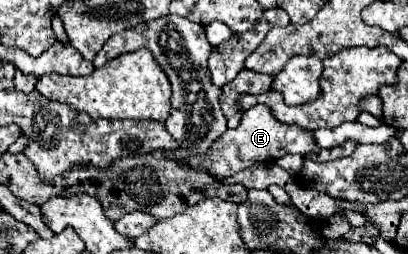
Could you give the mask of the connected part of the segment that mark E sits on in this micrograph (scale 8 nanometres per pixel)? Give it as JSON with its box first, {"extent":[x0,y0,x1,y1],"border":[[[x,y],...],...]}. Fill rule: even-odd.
{"extent":[191,105,319,177],"border":[[[255,105],[243,113],[243,119],[237,129],[227,129],[211,147],[205,155],[191,159],[191,167],[195,169],[205,169],[211,175],[217,177],[229,177],[235,175],[243,169],[249,169],[253,165],[261,165],[261,161],[277,161],[283,155],[289,153],[319,153],[317,141],[313,141],[313,133],[305,131],[303,127],[297,125],[287,125],[277,119],[273,119],[273,113],[267,105]]]}

